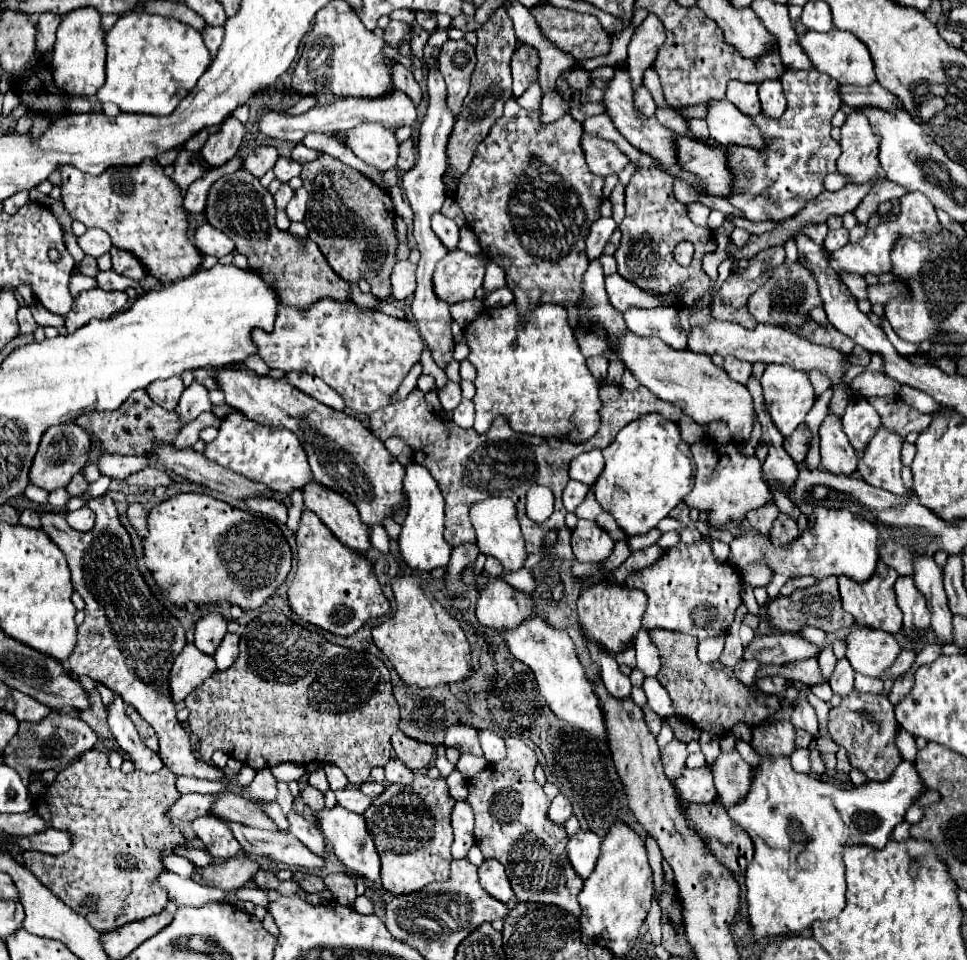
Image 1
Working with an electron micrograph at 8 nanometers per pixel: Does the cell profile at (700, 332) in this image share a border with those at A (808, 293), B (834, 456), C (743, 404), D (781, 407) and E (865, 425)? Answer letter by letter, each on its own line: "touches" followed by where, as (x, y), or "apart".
A: touches (781, 327)
B: touches (835, 414)
C: touches (698, 352)
D: touches (788, 366)
E: touches (846, 406)

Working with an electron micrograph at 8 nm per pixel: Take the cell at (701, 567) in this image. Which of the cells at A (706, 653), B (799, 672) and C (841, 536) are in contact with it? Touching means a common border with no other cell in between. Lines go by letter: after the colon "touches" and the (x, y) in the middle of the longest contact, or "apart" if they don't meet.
A: touches (711, 636)
B: apart
C: touches (733, 566)

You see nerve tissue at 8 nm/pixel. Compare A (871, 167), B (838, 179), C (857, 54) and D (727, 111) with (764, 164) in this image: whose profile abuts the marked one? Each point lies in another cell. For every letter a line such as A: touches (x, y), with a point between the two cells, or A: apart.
A: touches (839, 155)
B: touches (826, 176)
C: touches (828, 74)
D: touches (743, 144)

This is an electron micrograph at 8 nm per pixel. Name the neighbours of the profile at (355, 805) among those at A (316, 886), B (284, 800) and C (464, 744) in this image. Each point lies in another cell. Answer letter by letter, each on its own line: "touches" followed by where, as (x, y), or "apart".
A: apart
B: apart
C: apart

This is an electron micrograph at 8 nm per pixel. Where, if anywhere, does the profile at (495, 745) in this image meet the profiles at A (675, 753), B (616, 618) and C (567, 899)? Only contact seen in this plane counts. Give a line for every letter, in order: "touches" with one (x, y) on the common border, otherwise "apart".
A: apart
B: apart
C: touches (501, 758)

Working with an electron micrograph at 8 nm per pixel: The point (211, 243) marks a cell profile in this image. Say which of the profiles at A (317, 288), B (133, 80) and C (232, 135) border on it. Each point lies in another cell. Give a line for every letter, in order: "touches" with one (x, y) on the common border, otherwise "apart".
A: touches (222, 232)
B: apart
C: apart

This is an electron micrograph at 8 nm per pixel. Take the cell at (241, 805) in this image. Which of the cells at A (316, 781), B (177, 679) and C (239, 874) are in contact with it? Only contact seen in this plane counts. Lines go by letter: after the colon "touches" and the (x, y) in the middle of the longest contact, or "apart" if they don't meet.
A: apart
B: apart
C: apart

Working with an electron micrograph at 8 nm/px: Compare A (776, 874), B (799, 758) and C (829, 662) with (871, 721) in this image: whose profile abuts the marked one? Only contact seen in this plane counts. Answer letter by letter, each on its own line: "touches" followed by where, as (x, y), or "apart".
A: touches (889, 776)
B: apart
C: apart

